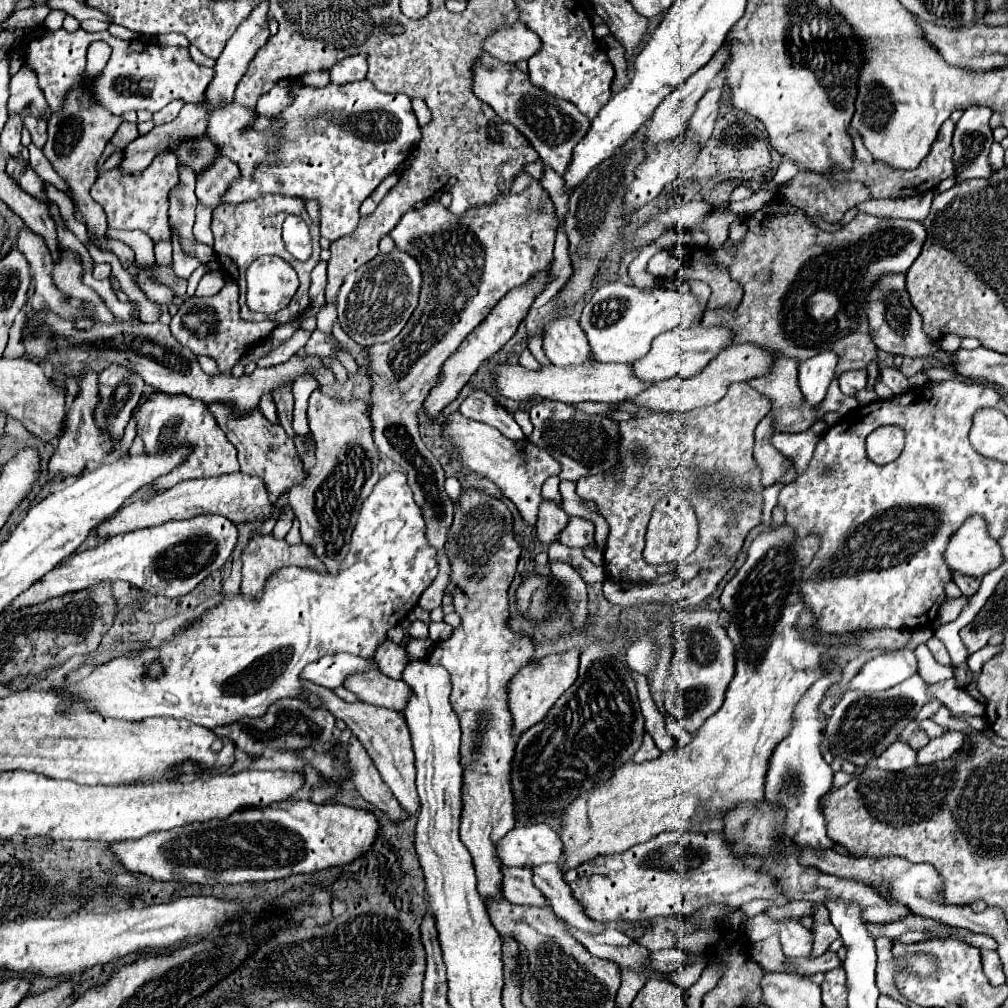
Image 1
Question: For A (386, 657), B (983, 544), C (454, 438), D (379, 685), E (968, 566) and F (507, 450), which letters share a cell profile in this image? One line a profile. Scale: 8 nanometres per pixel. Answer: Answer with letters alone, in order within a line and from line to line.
A
B E
C F
D

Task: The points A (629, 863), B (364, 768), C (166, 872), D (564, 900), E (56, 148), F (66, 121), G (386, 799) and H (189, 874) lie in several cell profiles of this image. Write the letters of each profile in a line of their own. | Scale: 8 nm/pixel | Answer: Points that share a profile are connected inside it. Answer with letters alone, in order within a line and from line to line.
A
B G
C H
D
E F

